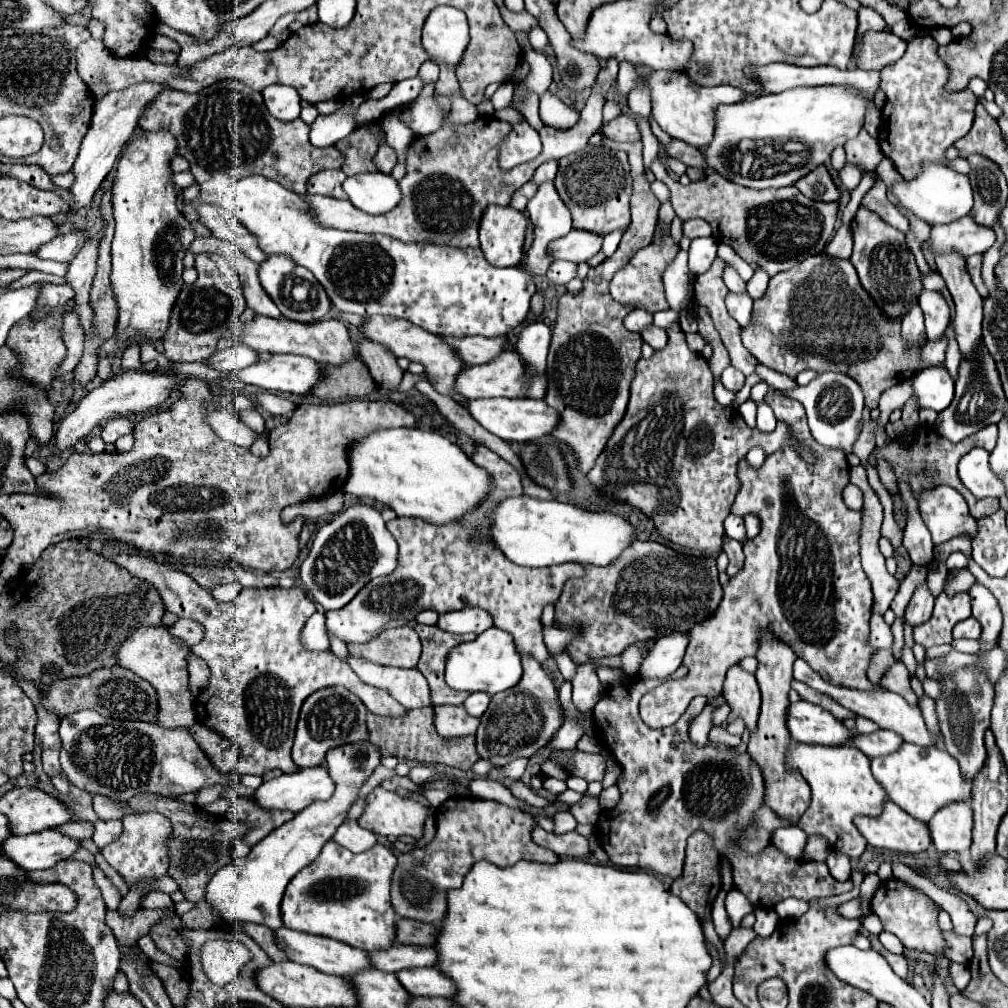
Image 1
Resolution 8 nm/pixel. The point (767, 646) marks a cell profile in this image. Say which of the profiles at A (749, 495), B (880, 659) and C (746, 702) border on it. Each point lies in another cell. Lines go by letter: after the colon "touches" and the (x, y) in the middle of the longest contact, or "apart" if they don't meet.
A: touches (777, 639)
B: apart
C: touches (760, 701)

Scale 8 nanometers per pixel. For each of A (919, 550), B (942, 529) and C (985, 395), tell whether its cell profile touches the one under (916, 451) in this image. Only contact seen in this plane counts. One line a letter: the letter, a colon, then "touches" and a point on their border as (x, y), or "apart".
A: touches (909, 489)
B: touches (947, 485)
C: touches (964, 437)

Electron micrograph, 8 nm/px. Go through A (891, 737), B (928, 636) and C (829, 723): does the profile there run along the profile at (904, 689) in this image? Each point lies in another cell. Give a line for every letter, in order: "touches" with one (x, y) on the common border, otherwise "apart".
A: apart
B: apart
C: apart

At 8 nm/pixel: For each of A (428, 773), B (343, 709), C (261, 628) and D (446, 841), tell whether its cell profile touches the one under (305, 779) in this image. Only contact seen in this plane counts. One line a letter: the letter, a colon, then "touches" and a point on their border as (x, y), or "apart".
A: apart
B: touches (311, 767)
C: touches (290, 772)
D: apart

